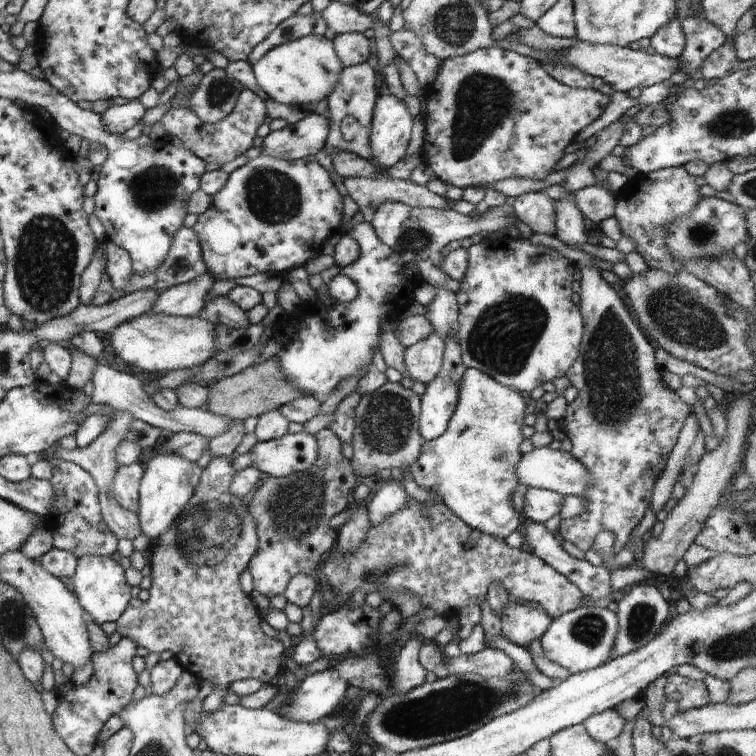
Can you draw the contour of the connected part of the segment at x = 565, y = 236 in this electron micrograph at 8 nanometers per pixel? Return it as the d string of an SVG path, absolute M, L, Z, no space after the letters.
M566 194L566 198L562 200L554 200L554 226L556 228L557 238L571 246L584 246L590 242L586 233L583 215L576 208L576 204L572 202L572 196Z

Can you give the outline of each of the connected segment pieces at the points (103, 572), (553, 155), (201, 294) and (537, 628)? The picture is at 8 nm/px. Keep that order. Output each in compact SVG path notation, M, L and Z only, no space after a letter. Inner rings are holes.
M86 554L77 559L76 571L72 574L72 592L83 606L89 620L97 626L105 622L117 622L126 611L133 597L125 578L125 570L111 557Z
M482 48L466 56L458 56L452 59L446 59L440 62L436 79L424 91L426 98L426 110L424 111L424 123L426 126L426 139L422 144L420 152L423 163L434 171L434 175L444 183L451 184L461 189L469 187L478 187L482 184L491 186L493 183L505 180L506 178L530 178L531 180L544 180L546 176L554 173L554 168L558 166L558 162L565 156L564 150L574 142L574 138L579 132L600 118L606 108L611 103L611 98L598 90L569 88L564 84L554 80L544 72L544 68L540 63L528 56L522 56L512 50L504 50L503 48Z
M202 274L196 280L160 292L154 308L148 314L166 314L182 317L203 316L206 296L213 286L212 276Z
M506 604L500 613L501 636L513 644L528 649L534 640L539 640L548 631L551 617L530 604Z

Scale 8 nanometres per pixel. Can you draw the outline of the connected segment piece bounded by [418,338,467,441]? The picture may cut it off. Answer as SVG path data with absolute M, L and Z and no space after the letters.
M454 338L444 340L444 355L440 372L436 374L436 378L432 382L428 382L426 392L420 397L421 412L418 416L418 432L422 436L422 440L435 440L440 434L444 434L444 430L448 428L448 422L450 422L450 418L456 410L456 404L458 404L460 380L466 368L462 362L461 347L457 340Z

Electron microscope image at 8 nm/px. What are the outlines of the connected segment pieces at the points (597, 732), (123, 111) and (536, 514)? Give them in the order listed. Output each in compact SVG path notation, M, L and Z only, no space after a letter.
M614 709L604 710L584 720L581 724L586 727L586 733L597 742L604 745L615 743L622 734L624 724L627 722Z
M138 99L130 100L130 102L122 106L109 107L101 117L104 120L104 128L110 134L122 135L128 129L134 127L146 114L146 108L140 104Z
M528 487L524 494L522 515L532 520L531 522L544 524L559 514L562 504L564 504L564 496L547 489Z

